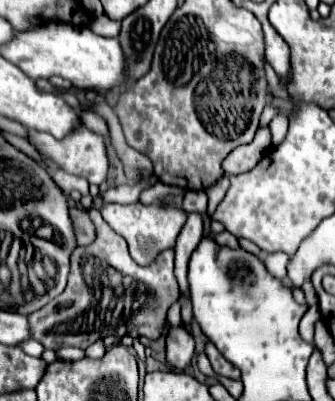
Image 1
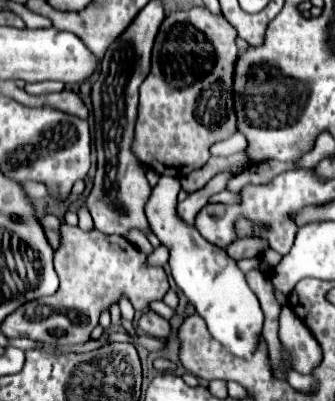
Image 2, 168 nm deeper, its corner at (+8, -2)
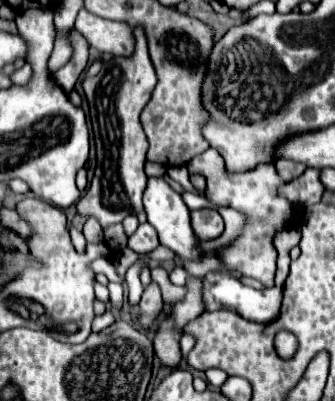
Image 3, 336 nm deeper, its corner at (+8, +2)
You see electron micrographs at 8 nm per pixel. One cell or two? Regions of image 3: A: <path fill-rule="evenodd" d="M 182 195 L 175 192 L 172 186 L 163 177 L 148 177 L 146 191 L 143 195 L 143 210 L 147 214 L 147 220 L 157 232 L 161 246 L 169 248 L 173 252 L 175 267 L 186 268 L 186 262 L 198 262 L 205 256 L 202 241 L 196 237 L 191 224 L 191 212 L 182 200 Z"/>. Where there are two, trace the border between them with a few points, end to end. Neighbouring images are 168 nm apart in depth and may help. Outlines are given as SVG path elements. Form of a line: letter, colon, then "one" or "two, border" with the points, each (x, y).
A: one

